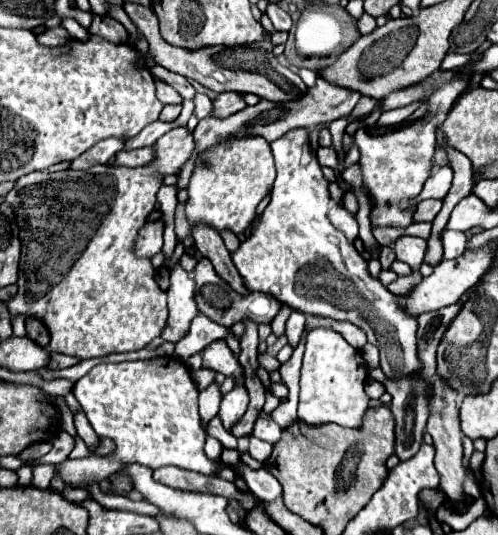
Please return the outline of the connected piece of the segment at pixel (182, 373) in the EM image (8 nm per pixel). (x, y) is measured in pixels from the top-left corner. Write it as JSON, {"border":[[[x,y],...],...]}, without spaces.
{"border":[[[177,357],[99,363],[75,383],[73,393],[95,433],[99,437],[113,439],[117,449],[109,457],[90,455],[81,459],[67,458],[65,463],[57,465],[55,473],[61,475],[69,487],[85,487],[89,481],[103,481],[115,471],[137,463],[149,469],[173,465],[207,477],[215,475],[221,467],[229,467],[239,473],[239,477],[247,483],[247,489],[259,499],[277,499],[277,495],[281,495],[279,481],[265,467],[251,469],[245,463],[225,465],[207,459],[203,453],[207,433],[197,419],[199,389],[191,379],[191,371]]]}

